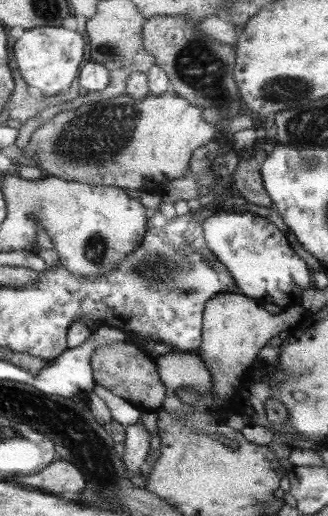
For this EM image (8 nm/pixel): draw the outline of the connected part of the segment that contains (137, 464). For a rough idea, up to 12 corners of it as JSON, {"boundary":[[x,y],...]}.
{"boundary":[[143,423],[125,427],[128,479],[140,473],[151,452],[150,432]]}

